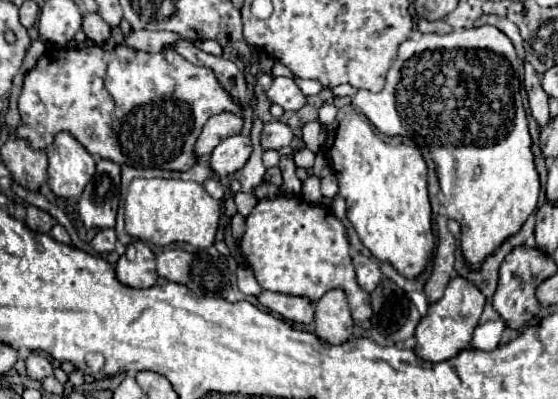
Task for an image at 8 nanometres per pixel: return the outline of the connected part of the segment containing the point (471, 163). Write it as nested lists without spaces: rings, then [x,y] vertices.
[[[477,26],[477,28],[463,28],[463,30],[453,30],[451,34],[439,36],[439,34],[421,34],[419,38],[409,38],[399,46],[399,54],[393,62],[393,66],[387,72],[387,80],[385,80],[385,88],[377,94],[369,92],[369,90],[359,90],[353,96],[353,106],[363,112],[369,122],[385,136],[407,136],[411,138],[417,146],[423,146],[429,150],[435,166],[437,166],[437,176],[439,176],[439,188],[445,196],[445,214],[447,218],[453,218],[461,224],[461,248],[463,248],[463,256],[465,262],[469,264],[469,268],[479,268],[481,262],[491,256],[509,236],[517,234],[519,228],[523,226],[523,222],[529,218],[529,214],[535,212],[537,202],[539,202],[539,192],[541,192],[541,184],[539,184],[539,174],[535,168],[535,156],[531,150],[531,134],[529,134],[529,122],[527,122],[527,112],[523,106],[523,98],[519,92],[519,60],[513,48],[513,42],[495,26]]]

